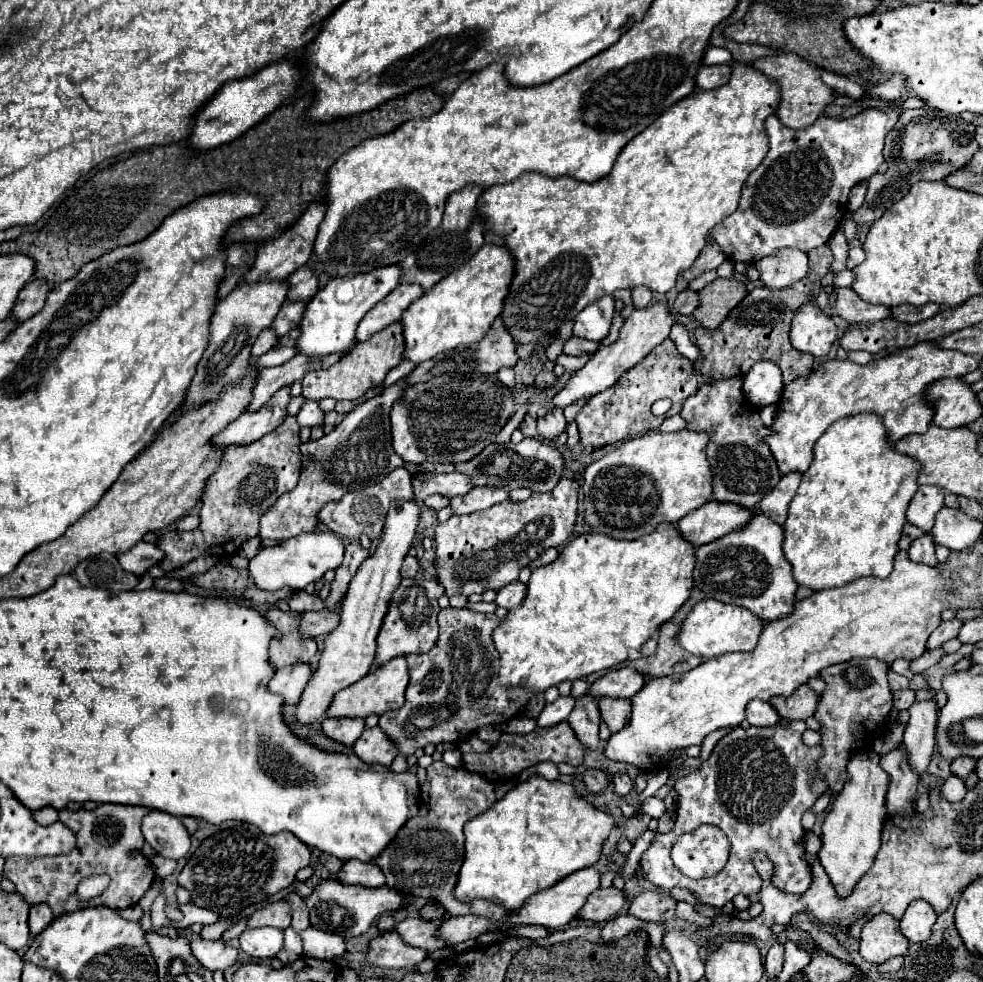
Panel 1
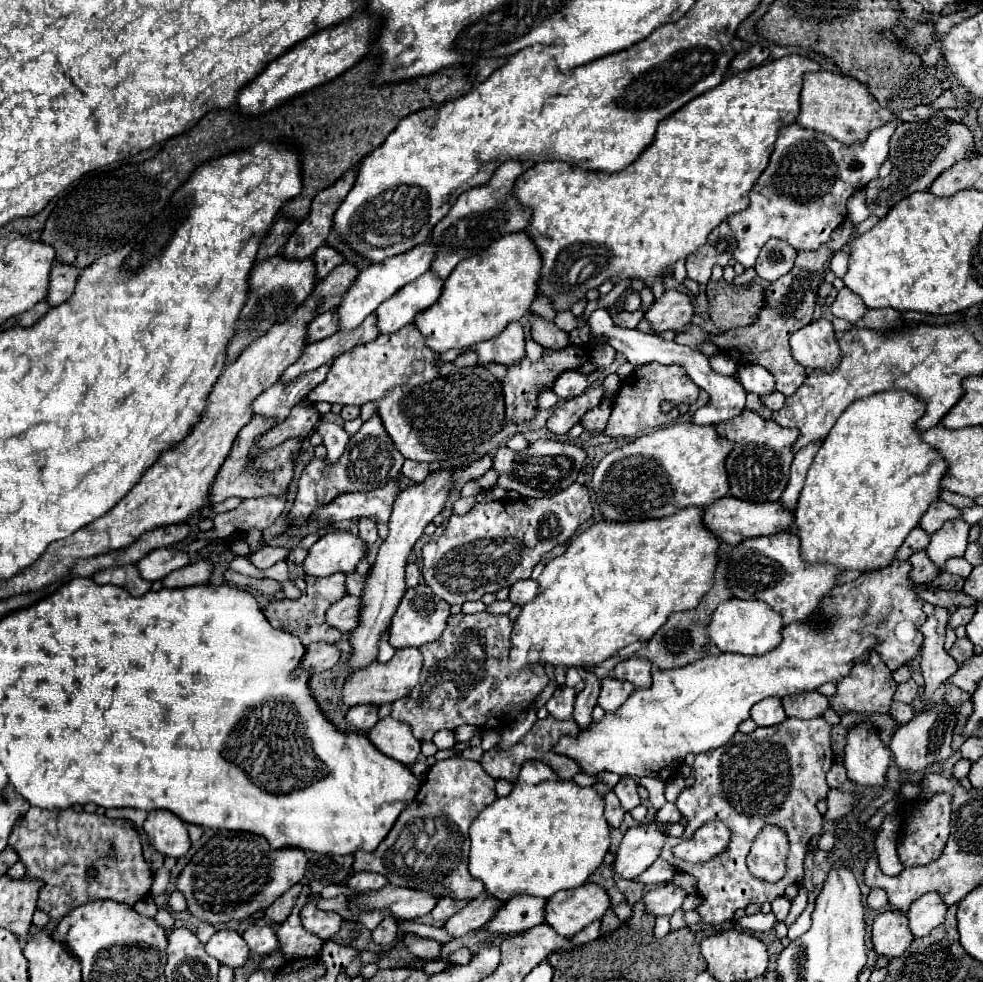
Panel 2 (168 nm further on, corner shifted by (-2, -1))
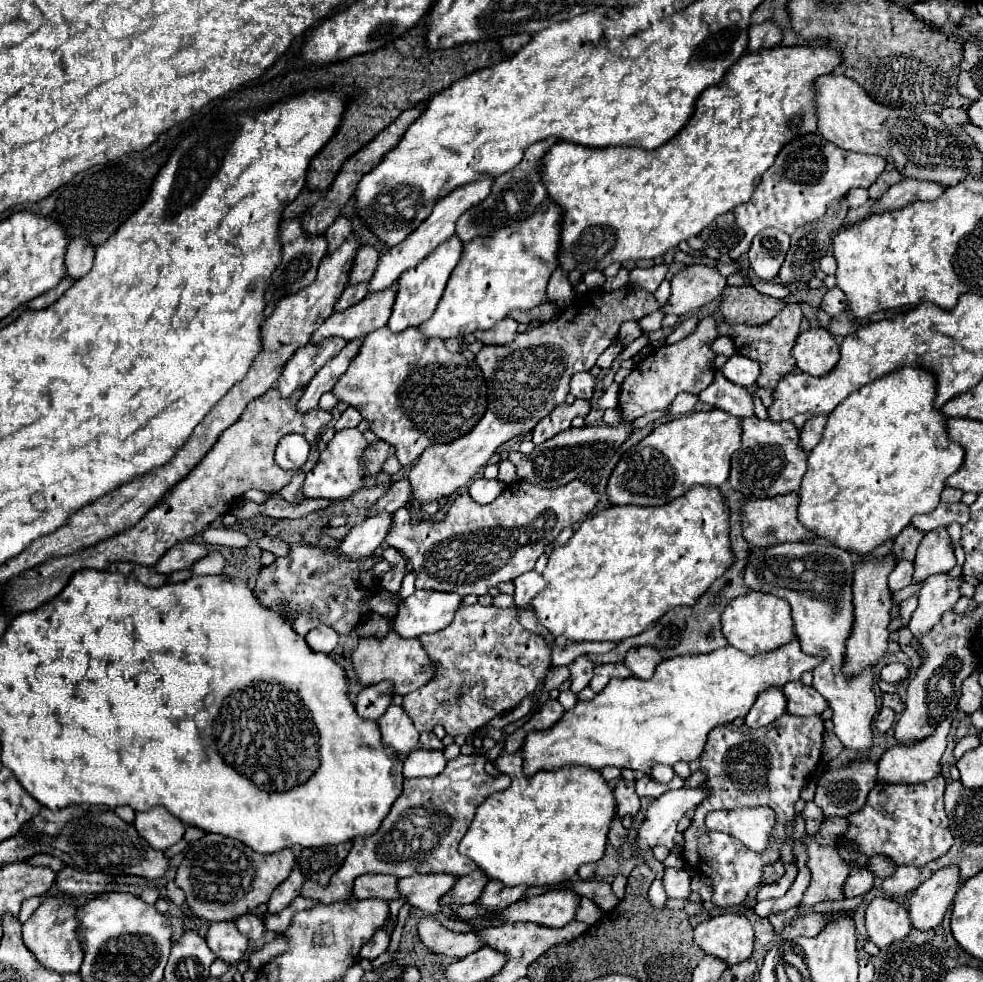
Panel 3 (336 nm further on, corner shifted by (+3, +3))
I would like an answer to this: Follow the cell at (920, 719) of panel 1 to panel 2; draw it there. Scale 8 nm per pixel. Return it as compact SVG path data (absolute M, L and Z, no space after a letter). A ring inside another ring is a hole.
M934 606L934 614L924 620L920 632L924 634L922 650L920 650L920 668L924 676L924 694L922 706L928 706L934 690L946 682L956 670L958 664L944 652L944 630L948 624L948 610L942 606Z

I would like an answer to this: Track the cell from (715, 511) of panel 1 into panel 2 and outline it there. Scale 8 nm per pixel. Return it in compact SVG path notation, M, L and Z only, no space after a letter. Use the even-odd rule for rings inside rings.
M724 496L722 500L716 500L710 508L706 508L704 524L718 536L720 542L736 546L748 538L790 532L794 528L794 514L788 508L784 508L780 502L754 504L754 502L742 502L734 496Z

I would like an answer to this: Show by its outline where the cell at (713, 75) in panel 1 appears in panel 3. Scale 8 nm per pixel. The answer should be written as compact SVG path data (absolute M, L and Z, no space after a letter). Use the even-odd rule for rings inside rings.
M763 22L763 24L755 24L749 28L749 44L747 44L747 52L759 52L759 50L767 50L773 48L781 42L781 30L771 24L771 22Z

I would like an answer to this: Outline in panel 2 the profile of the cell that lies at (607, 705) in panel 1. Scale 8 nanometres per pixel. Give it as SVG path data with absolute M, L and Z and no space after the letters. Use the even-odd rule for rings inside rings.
M604 678L602 680L602 690L598 696L598 706L604 708L604 712L614 712L616 708L622 706L622 700L626 700L630 696L630 692L634 690L634 686L630 682L622 682L618 678Z

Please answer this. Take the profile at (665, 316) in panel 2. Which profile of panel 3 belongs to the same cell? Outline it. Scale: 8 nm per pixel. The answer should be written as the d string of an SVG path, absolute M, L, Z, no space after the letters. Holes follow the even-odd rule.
M705 264L687 266L673 278L673 294L659 310L679 318L691 316L701 306L715 300L723 292L725 284L725 276Z

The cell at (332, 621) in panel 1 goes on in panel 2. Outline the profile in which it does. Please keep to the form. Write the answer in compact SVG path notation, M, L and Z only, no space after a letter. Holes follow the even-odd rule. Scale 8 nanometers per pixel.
M344 596L340 602L330 606L326 620L340 632L352 632L358 626L358 614L362 608L360 596Z

